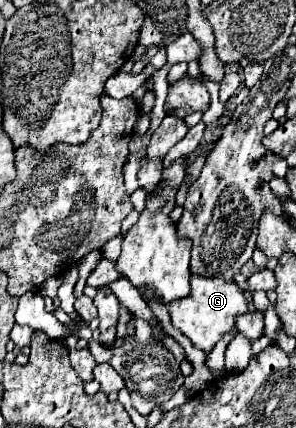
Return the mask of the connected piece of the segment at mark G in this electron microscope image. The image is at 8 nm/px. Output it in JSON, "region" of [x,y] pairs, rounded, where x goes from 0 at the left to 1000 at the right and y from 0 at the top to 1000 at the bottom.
{"region":[[[649,643],[642,652],[649,680],[635,694],[568,708],[568,727],[581,741],[581,759],[615,773],[655,811],[682,815],[689,825],[709,825],[723,806],[777,773],[791,773],[797,741],[831,731],[838,703],[811,671],[791,657],[750,657],[750,652],[709,652],[709,647],[669,647]]]}

